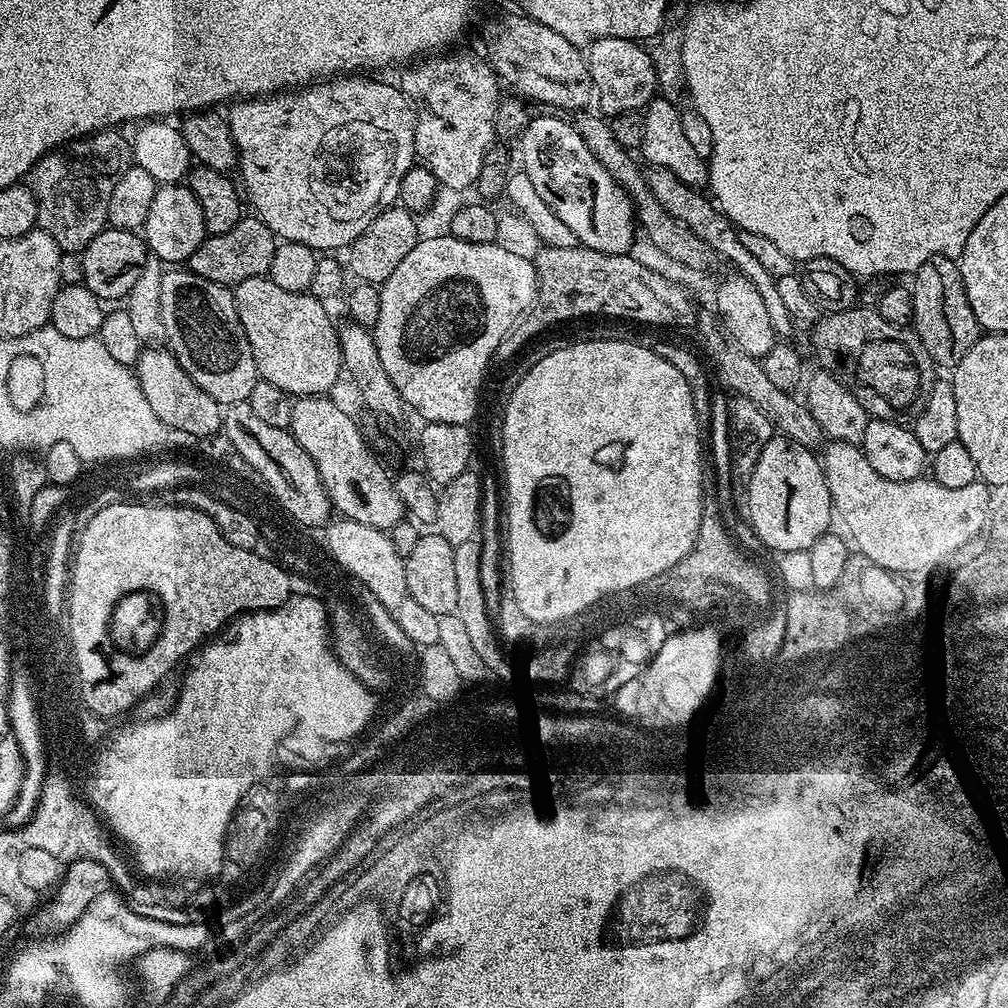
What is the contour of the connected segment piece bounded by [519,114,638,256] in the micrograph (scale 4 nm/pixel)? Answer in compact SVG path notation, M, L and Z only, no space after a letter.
M548 114L552 116L539 116L537 115L533 120L528 123L526 130L524 131L522 139L519 141L520 148L524 151L524 163L522 163L522 168L524 171L534 174L535 181L535 199L542 203L545 203L546 206L554 212L574 232L577 236L579 243L586 248L593 248L599 252L605 252L606 254L618 254L619 256L625 255L629 251L628 248L632 244L632 239L635 238L636 234L638 236L638 225L636 213L633 209L632 200L626 192L623 192L622 189L614 182L614 178L610 178L608 171L598 162L598 158L594 158L594 154L590 154L590 150L586 146L586 142L582 142L582 138L576 132L575 127L571 123L568 124L556 114Z

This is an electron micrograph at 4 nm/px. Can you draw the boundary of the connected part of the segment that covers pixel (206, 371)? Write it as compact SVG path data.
M189 270L165 271L161 278L161 320L167 347L198 387L221 406L247 400L258 379L258 356L250 333L242 330L236 303L227 287Z

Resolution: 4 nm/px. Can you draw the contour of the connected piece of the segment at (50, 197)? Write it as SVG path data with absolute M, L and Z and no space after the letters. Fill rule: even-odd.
M105 130L70 140L45 154L28 171L26 183L38 206L39 231L50 234L61 252L83 253L84 247L108 224L110 194L133 163L129 141L116 132L119 131Z

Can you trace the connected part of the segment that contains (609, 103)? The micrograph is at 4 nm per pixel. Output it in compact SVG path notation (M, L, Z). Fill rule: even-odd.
M598 38L587 45L586 59L595 103L605 117L642 110L657 95L656 64L643 43L626 38Z

